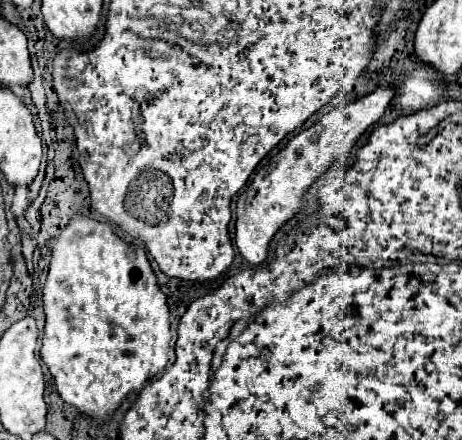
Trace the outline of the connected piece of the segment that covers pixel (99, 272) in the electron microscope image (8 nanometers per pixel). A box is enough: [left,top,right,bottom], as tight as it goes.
[41,214,171,418]

